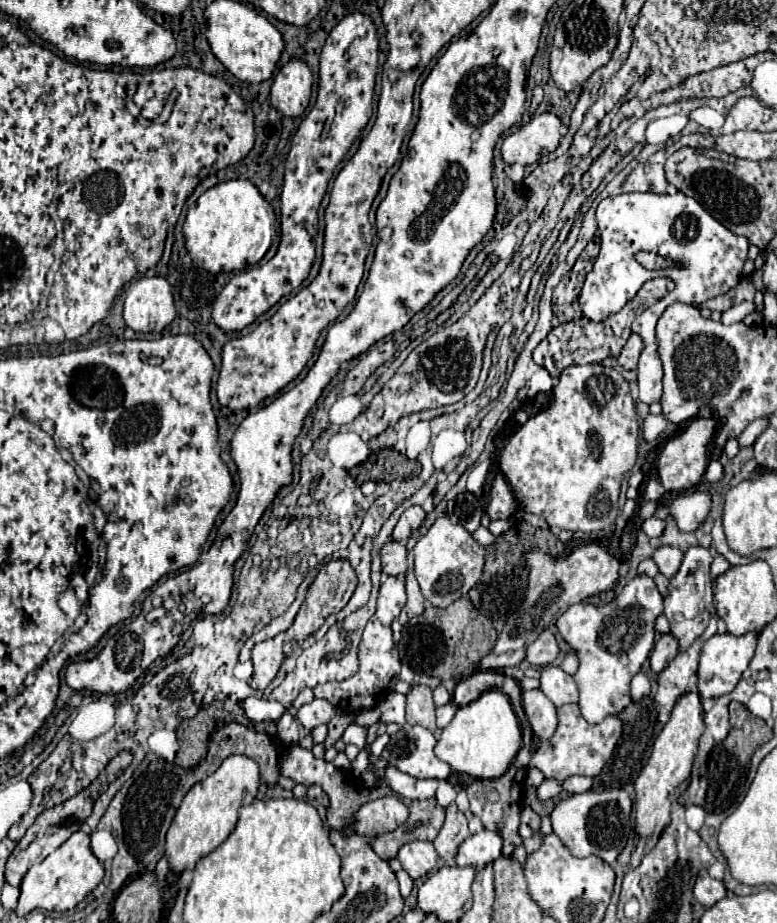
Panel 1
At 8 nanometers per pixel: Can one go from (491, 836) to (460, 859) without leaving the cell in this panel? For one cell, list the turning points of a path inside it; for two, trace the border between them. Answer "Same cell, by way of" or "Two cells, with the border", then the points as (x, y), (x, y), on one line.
Same cell, by way of (483, 856)

